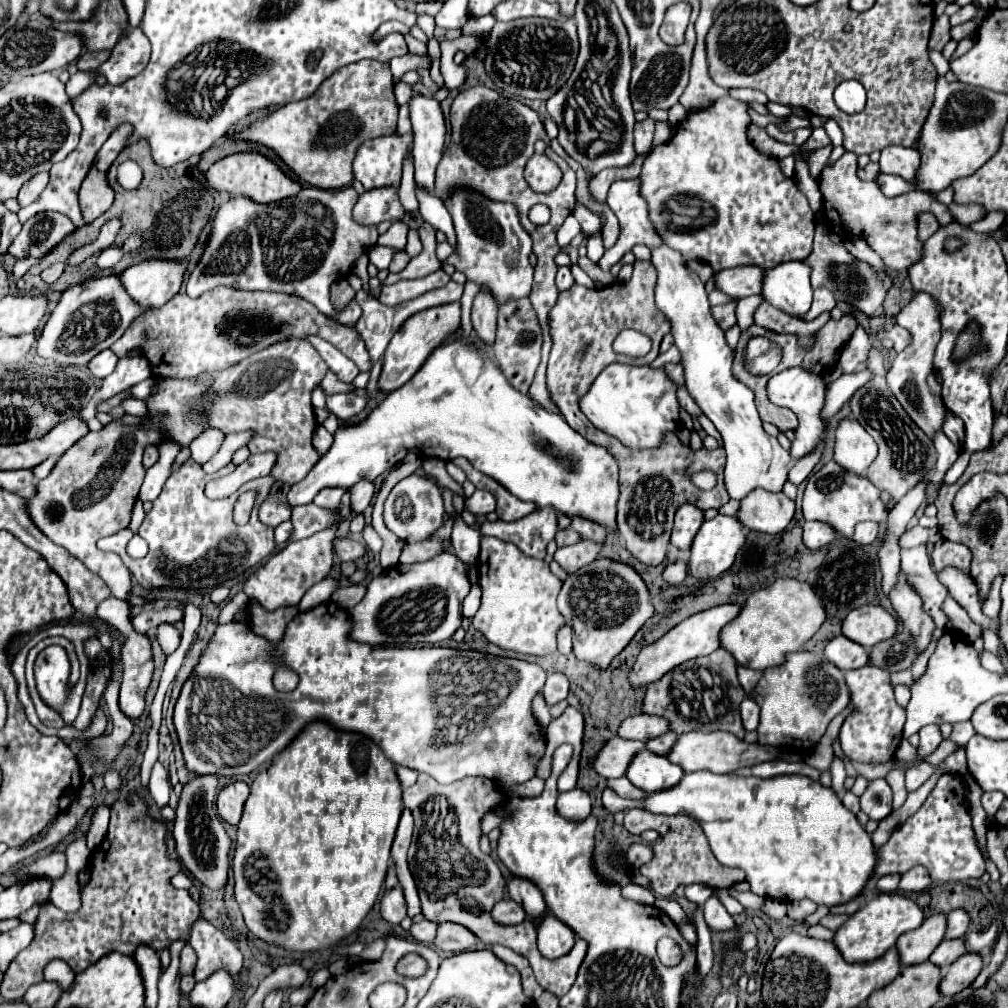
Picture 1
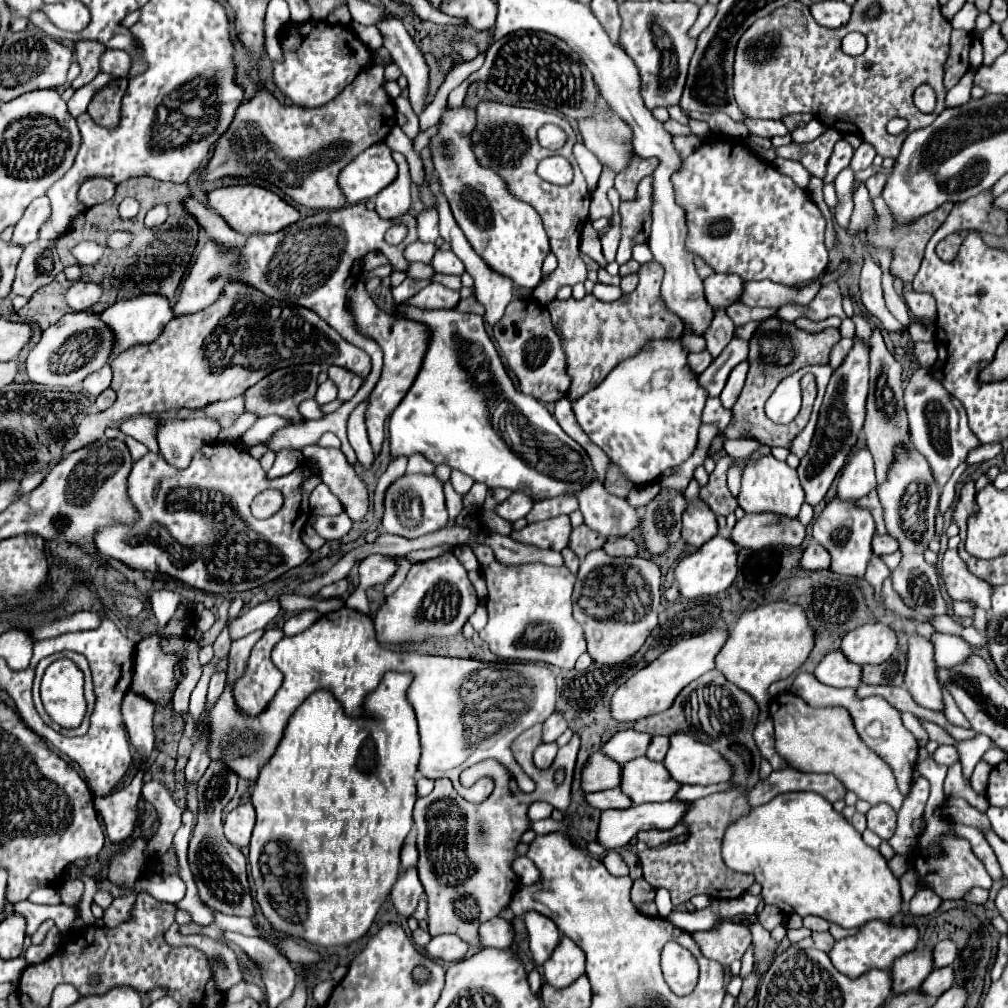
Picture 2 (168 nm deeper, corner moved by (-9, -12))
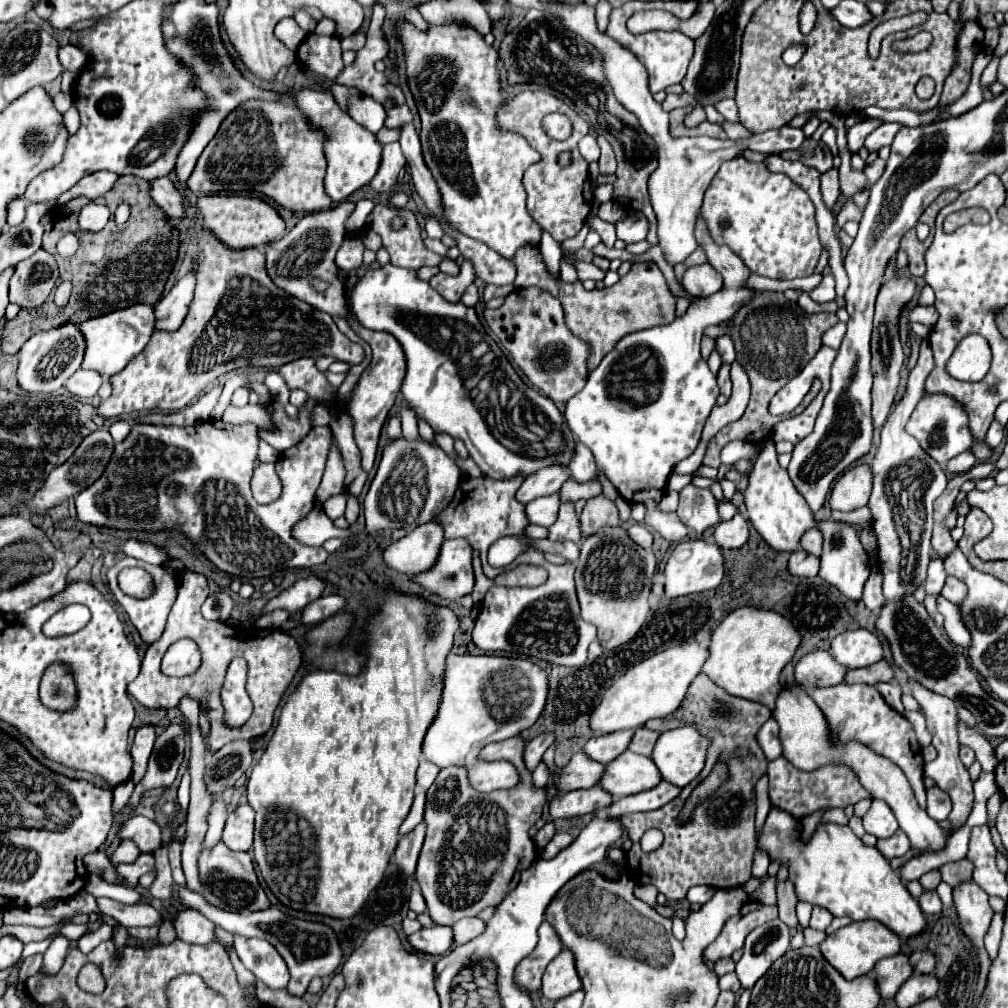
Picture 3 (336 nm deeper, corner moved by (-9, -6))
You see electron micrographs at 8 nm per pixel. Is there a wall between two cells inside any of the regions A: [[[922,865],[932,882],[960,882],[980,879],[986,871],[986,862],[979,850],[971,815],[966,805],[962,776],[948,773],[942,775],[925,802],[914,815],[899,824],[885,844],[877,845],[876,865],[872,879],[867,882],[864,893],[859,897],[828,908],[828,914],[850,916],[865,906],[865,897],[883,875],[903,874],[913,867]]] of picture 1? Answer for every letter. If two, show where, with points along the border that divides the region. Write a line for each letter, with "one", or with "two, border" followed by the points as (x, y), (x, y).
A: one

